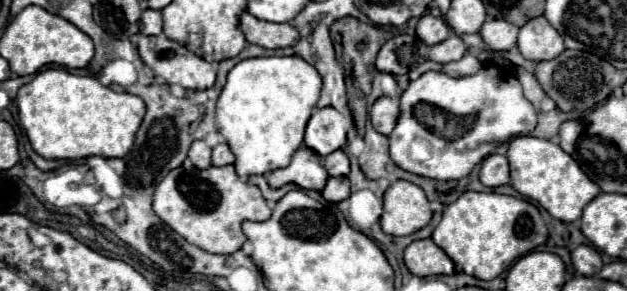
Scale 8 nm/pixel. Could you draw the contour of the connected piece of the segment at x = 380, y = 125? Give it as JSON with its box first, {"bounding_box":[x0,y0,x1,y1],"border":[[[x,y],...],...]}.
{"bounding_box":[371,96,399,134],"border":[[[381,96],[375,100],[373,108],[371,108],[371,122],[373,122],[373,128],[381,134],[389,134],[399,118],[399,102],[387,98],[387,96]]]}

